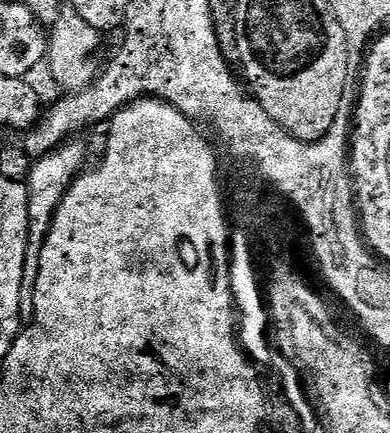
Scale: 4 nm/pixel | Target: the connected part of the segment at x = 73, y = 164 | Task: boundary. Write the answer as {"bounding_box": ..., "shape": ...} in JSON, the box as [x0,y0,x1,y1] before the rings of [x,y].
{"bounding_box":[21,139,86,326],"shape":[[[72,139],[57,147],[44,157],[37,158],[33,167],[26,176],[26,184],[29,191],[30,229],[29,247],[25,263],[24,281],[22,283],[22,310],[21,321],[23,326],[33,323],[37,309],[34,304],[34,292],[37,289],[38,270],[44,266],[45,239],[52,228],[53,217],[60,208],[66,192],[75,183],[76,178],[81,174],[86,159],[86,147],[84,144]]]}

